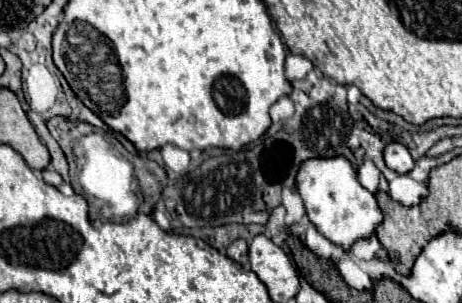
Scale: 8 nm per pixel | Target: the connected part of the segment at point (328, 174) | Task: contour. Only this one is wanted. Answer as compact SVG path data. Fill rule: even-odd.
M343 155L335 159L307 159L307 163L301 163L297 189L313 225L343 249L351 249L359 237L371 237L383 219L373 193L357 181L355 167L349 159L343 159Z

